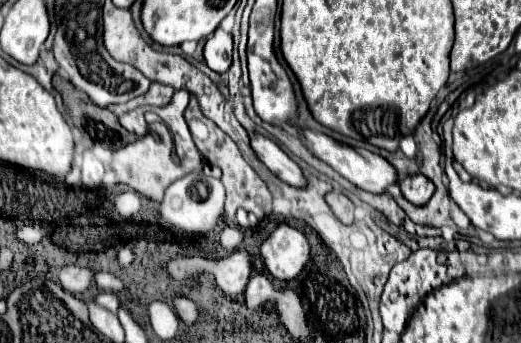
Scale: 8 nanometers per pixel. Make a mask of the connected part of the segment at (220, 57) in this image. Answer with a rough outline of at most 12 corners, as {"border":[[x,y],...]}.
{"border":[[217,29],[205,43],[205,63],[215,73],[231,67],[231,35]]}

